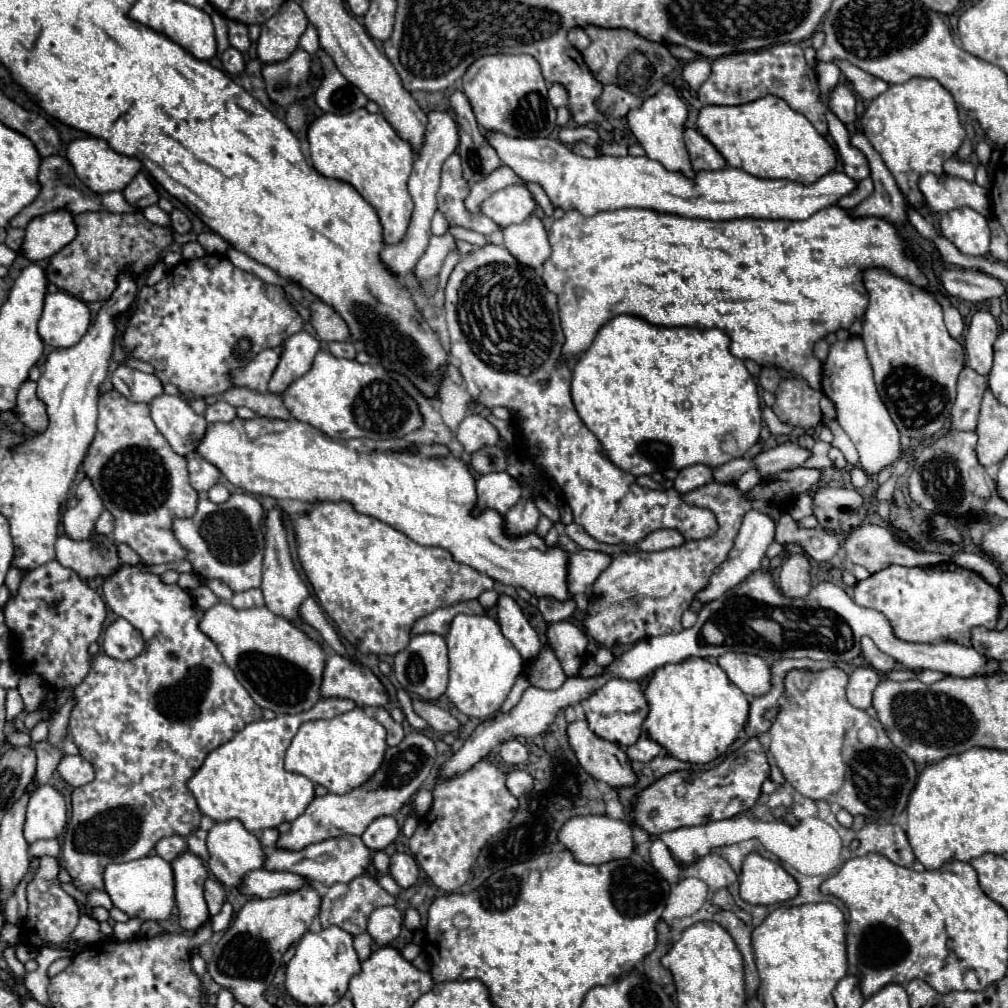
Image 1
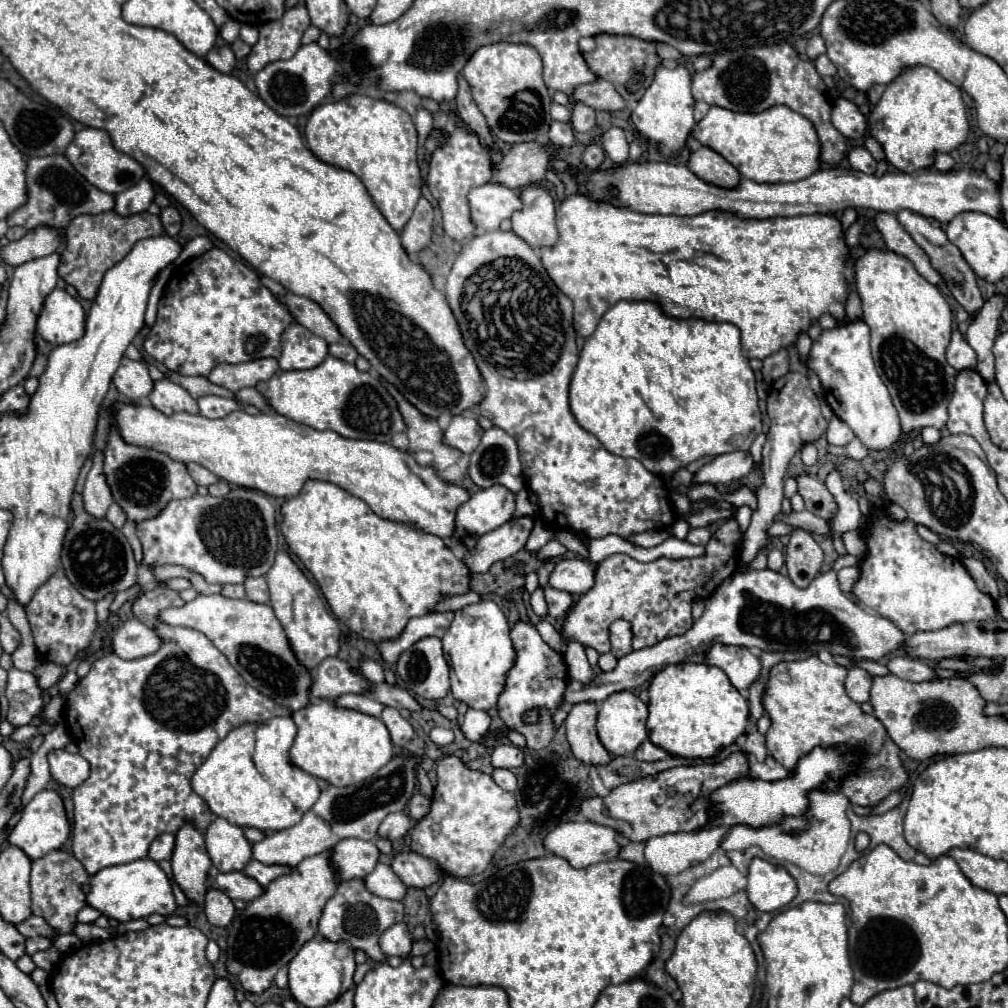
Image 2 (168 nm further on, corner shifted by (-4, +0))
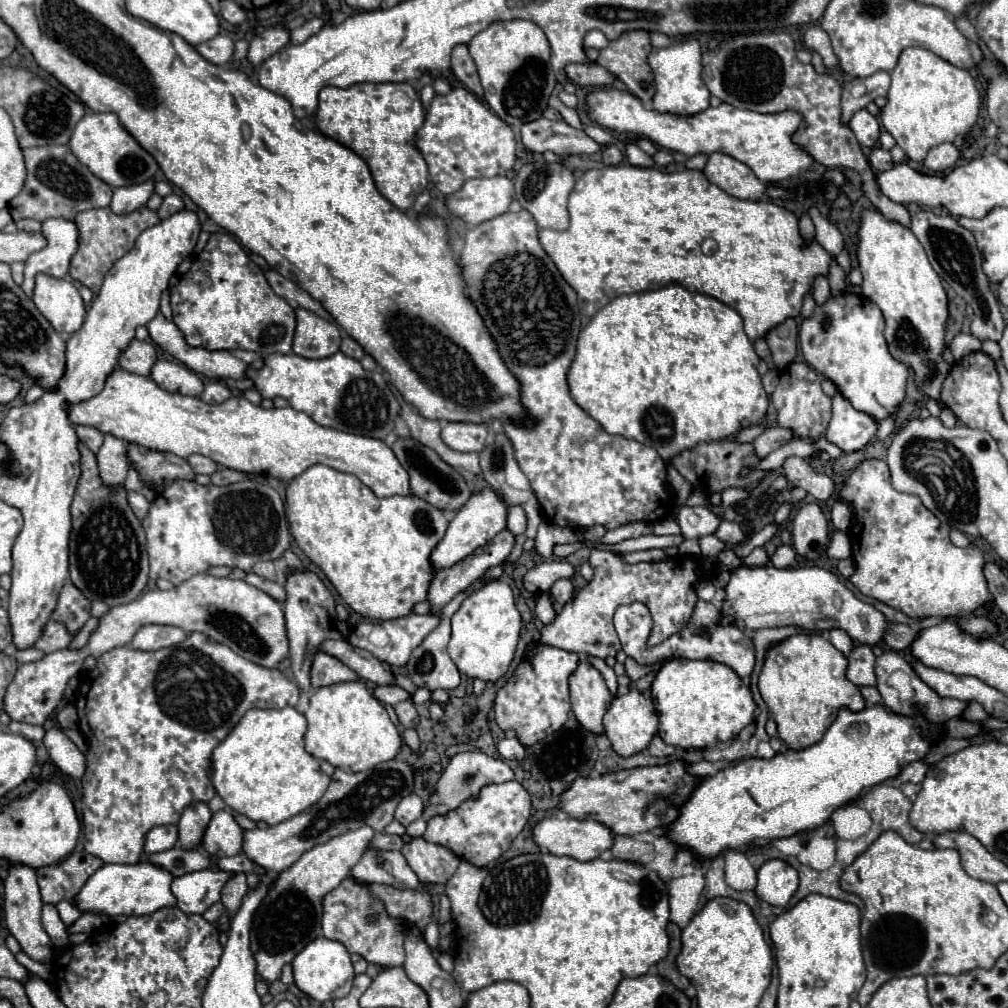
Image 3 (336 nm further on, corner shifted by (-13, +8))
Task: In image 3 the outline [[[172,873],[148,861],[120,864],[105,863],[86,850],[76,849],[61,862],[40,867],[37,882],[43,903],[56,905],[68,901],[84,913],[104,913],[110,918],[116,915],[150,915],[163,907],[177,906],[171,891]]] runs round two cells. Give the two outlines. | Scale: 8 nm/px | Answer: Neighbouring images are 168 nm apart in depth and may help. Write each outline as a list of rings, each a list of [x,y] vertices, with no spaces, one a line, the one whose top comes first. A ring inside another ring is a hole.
[[[76,849],[61,862],[38,868],[37,882],[43,903],[56,905],[68,901],[76,906],[78,893],[102,865],[105,864],[98,857]]]
[[[148,861],[120,864],[105,863],[86,881],[76,897],[76,906],[84,913],[104,913],[110,918],[116,915],[150,915],[163,907],[177,906],[177,899],[171,891],[174,880],[172,873]]]

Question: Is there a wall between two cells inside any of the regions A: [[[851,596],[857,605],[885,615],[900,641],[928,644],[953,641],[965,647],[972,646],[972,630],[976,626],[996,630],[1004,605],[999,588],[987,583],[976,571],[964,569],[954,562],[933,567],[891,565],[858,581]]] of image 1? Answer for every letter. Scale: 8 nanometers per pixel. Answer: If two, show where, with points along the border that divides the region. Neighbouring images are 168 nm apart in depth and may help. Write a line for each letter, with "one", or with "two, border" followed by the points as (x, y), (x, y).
A: one

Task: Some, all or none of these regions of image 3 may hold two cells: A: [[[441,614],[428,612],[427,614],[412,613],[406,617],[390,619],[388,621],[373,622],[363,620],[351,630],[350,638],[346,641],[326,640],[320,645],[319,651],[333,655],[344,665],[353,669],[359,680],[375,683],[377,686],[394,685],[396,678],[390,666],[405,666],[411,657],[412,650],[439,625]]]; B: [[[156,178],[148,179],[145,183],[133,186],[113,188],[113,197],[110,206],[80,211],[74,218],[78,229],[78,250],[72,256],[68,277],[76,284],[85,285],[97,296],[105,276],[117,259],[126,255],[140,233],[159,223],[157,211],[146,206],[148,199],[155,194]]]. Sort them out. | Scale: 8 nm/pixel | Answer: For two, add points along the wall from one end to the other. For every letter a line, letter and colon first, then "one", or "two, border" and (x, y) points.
A: two, border (346, 640), (355, 646), (364, 648), (388, 667)
B: two, border (109, 206), (113, 212), (118, 214), (124, 214), (140, 206), (145, 206)

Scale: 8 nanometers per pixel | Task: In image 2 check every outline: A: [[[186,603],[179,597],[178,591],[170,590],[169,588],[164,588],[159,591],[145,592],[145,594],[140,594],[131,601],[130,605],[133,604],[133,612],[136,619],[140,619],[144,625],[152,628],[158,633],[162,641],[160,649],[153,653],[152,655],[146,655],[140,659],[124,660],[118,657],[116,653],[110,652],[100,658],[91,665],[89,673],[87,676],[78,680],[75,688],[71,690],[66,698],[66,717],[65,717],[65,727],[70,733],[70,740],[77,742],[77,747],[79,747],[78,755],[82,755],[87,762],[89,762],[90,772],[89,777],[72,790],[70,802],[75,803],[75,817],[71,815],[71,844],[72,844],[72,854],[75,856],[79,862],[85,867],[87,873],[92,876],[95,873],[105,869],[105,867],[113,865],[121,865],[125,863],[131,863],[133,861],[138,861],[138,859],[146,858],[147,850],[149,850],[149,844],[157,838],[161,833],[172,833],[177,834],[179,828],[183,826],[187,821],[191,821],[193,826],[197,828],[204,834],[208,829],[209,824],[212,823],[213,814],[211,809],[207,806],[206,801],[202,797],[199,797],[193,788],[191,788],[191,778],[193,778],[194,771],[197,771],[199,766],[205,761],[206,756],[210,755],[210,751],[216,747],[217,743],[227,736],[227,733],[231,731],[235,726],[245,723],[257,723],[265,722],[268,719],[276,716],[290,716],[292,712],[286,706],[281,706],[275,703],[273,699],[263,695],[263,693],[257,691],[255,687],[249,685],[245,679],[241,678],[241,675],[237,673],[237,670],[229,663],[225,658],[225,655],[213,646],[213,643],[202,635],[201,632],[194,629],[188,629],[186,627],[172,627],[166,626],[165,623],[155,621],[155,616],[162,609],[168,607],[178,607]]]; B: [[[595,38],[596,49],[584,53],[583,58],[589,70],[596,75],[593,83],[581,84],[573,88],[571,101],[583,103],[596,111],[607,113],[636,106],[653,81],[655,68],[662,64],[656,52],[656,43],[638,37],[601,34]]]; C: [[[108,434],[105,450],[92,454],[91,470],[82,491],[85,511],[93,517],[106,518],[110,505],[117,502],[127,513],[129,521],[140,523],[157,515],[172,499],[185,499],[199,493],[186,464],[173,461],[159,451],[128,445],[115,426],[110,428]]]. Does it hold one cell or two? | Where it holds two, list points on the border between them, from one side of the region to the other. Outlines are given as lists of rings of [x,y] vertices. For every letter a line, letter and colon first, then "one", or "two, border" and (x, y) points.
A: one
B: two, border (596, 78), (599, 77), (607, 80), (624, 100), (627, 107)
C: two, border (104, 451), (103, 472), (114, 501)

